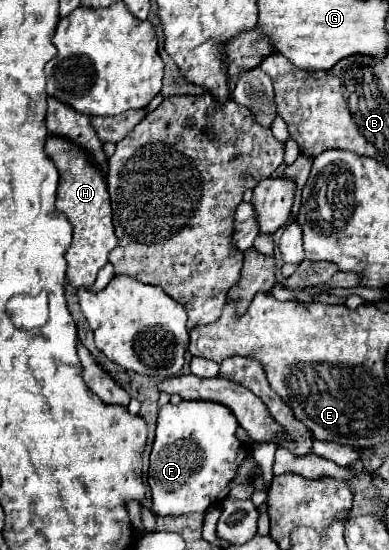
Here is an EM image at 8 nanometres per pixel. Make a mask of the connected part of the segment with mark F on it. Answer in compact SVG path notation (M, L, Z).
M182 400L180 404L166 404L158 412L156 440L150 454L150 472L148 484L152 490L152 512L156 516L182 516L192 512L206 512L214 504L220 504L234 484L250 484L254 470L258 468L252 450L248 450L236 438L238 422L228 406L208 400Z

